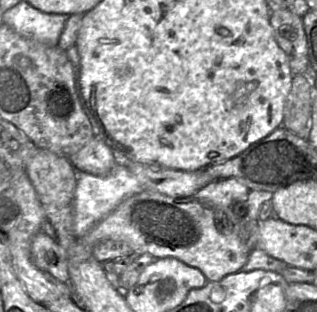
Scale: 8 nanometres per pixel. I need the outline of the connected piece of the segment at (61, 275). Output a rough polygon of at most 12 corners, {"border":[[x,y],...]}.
{"border":[[43,230],[32,239],[40,270],[69,284],[67,255]]}

